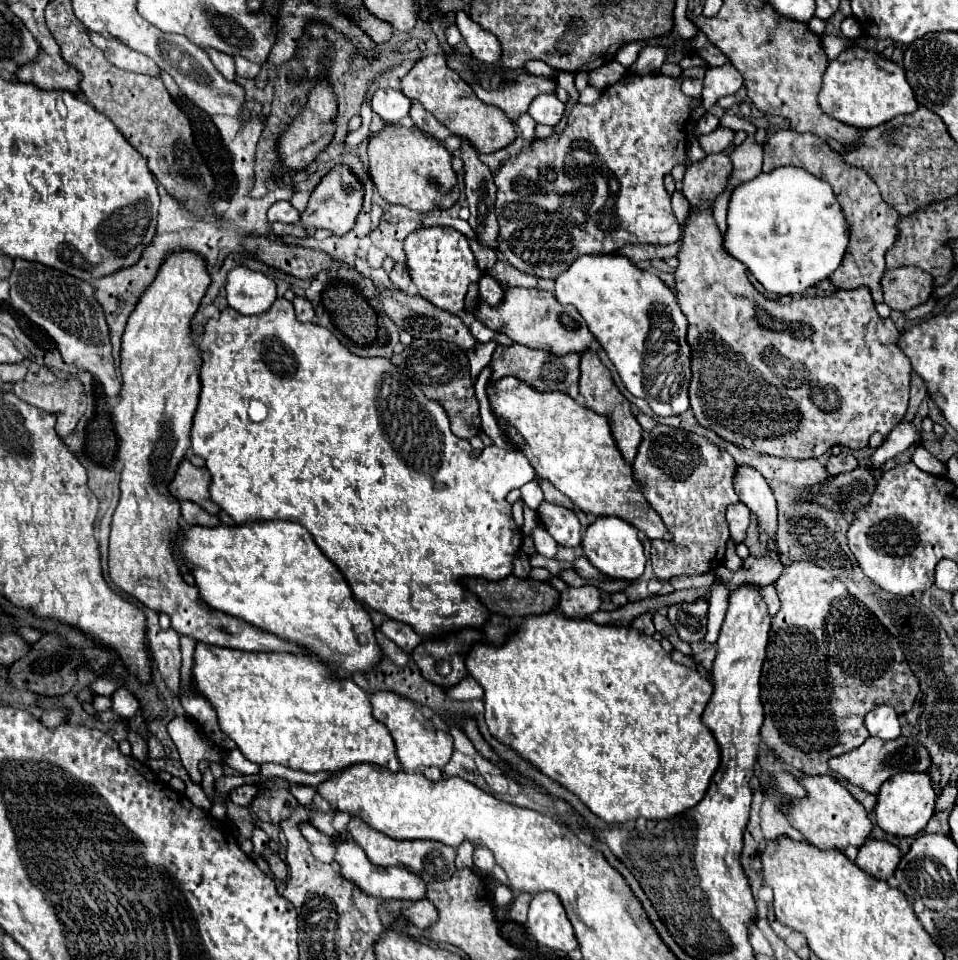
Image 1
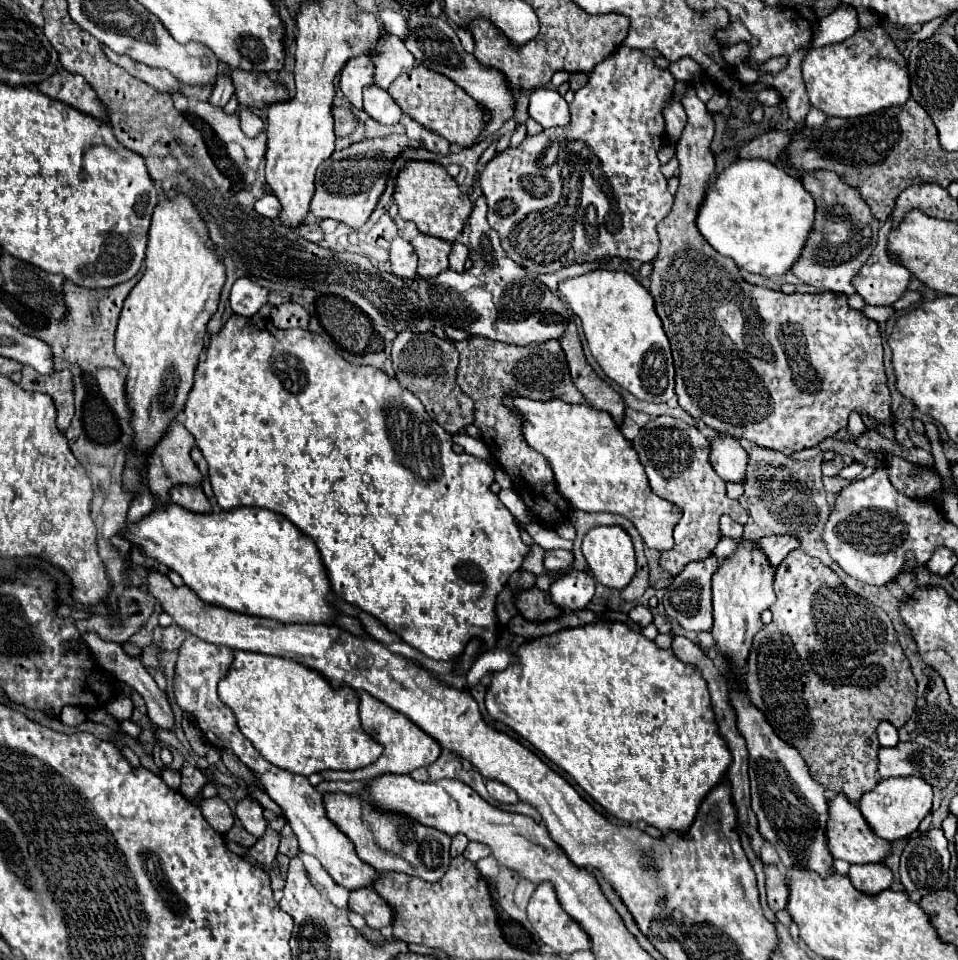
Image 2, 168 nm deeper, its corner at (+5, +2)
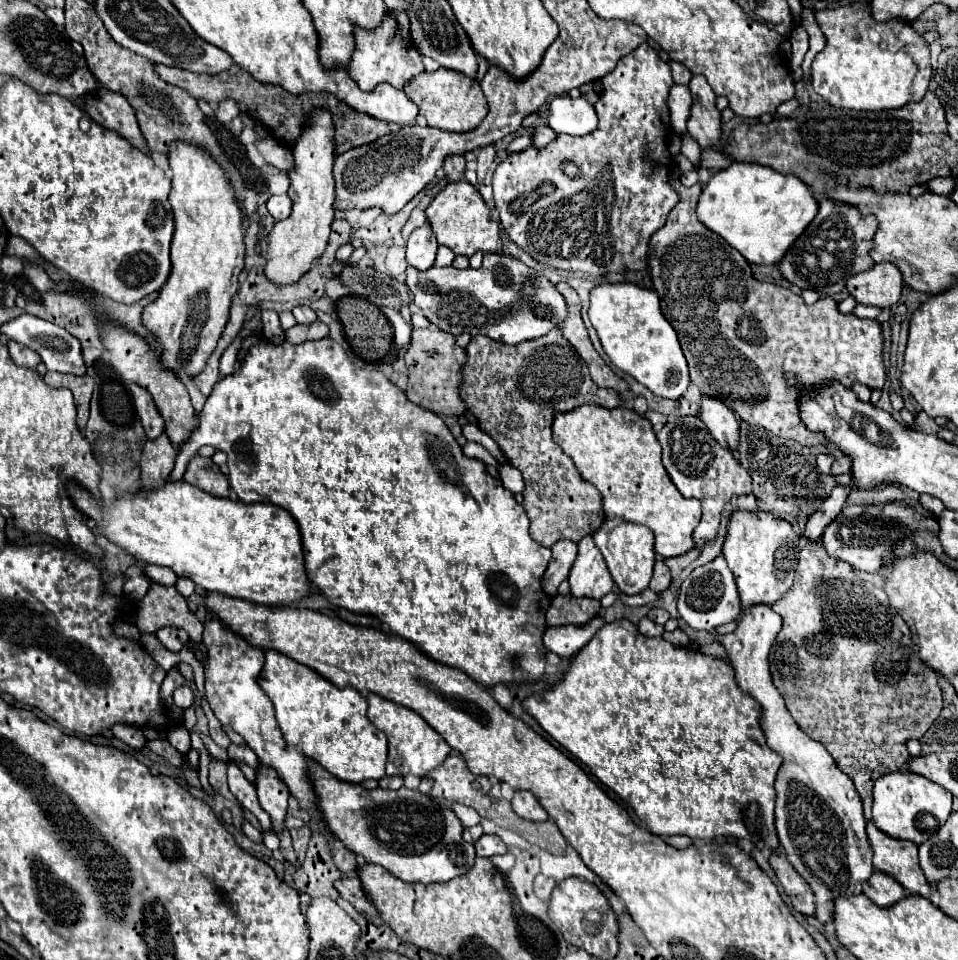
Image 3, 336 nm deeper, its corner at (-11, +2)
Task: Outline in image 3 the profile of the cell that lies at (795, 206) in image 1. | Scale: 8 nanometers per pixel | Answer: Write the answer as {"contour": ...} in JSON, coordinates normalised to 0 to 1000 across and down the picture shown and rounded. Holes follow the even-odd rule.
{"contour":[[[766,168],[762,174],[743,182],[729,209],[729,228],[772,261],[781,274],[812,276],[829,251],[850,230],[854,209],[839,189],[816,182],[793,170]]]}

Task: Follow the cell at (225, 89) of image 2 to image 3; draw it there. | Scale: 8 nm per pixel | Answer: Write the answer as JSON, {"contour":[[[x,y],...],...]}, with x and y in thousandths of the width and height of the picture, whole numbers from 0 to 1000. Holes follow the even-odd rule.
{"contour":[[[236,103],[236,105],[230,107],[230,111],[228,111],[228,120],[225,120],[225,122],[228,122],[230,128],[240,128],[248,118],[251,118],[251,114],[248,114],[246,105]]]}

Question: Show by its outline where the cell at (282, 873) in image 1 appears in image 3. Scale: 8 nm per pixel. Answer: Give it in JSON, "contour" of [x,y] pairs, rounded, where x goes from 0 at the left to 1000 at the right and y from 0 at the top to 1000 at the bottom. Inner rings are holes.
{"contour":[[[271,797],[267,805],[267,824],[271,841],[282,847],[284,853],[284,866],[292,868],[299,861],[299,834],[301,834],[301,820],[284,805],[284,801],[276,801]]]}

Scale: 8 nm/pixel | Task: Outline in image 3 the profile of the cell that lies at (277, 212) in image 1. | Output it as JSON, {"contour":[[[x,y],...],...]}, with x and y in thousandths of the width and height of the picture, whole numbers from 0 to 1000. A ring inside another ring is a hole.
{"contour":[[[284,203],[278,211],[282,224],[288,228],[288,230],[294,230],[303,224],[303,218],[305,218],[305,209],[301,203]]]}

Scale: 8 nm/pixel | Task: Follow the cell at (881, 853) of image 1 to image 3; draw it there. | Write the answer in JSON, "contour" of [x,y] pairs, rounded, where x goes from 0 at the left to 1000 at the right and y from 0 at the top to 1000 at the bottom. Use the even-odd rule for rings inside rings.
{"contour":[[[912,907],[910,914],[906,918],[902,918],[900,930],[906,932],[906,936],[910,936],[914,943],[929,945],[946,932],[946,926],[933,914]]]}

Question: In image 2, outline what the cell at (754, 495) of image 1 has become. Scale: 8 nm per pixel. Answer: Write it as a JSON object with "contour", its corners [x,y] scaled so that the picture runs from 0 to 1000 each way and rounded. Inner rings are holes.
{"contour":[[[749,451],[749,455],[741,459],[741,480],[745,491],[756,501],[768,501],[768,503],[777,501],[781,472],[779,468],[775,468],[770,457]]]}

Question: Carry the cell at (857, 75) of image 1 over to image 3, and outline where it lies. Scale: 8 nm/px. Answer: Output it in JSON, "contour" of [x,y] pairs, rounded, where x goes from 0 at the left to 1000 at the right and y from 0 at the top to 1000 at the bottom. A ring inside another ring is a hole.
{"contour":[[[891,3],[875,9],[852,11],[852,24],[862,36],[862,49],[852,57],[848,66],[848,91],[868,111],[891,116],[921,116],[937,114],[946,107],[960,105],[971,89],[973,68],[967,43],[946,22],[912,24],[904,3]]]}

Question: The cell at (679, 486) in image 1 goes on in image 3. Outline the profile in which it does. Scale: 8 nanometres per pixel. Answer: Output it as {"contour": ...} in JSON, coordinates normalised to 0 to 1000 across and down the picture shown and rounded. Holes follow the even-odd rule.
{"contour":[[[714,434],[712,443],[699,447],[699,439],[685,451],[691,464],[691,482],[706,505],[706,509],[714,518],[727,518],[733,524],[733,541],[724,551],[724,566],[733,570],[733,566],[743,566],[749,557],[749,547],[754,543],[754,530],[770,516],[779,516],[785,511],[785,499],[775,484],[766,478],[764,472],[752,468],[747,459],[741,455],[739,445],[731,439],[731,434]]]}

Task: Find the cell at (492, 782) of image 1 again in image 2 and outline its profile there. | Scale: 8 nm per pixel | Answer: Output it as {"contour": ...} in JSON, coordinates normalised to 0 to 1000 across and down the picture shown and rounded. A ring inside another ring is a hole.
{"contour":[[[509,814],[507,820],[509,820],[509,826],[511,826],[518,834],[522,834],[522,836],[534,836],[534,839],[541,836],[539,824],[532,822],[530,818],[526,818],[526,816],[522,816],[522,814]]]}

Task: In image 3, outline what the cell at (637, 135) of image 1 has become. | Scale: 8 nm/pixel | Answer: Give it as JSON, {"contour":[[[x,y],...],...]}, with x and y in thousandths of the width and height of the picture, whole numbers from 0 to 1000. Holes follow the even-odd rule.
{"contour":[[[670,45],[666,51],[660,55],[651,57],[643,72],[628,82],[628,95],[624,99],[624,105],[620,109],[624,118],[624,134],[610,141],[610,143],[597,143],[597,141],[580,141],[576,149],[570,153],[551,153],[543,159],[532,159],[526,168],[520,170],[514,186],[516,195],[516,207],[518,207],[518,220],[522,226],[524,236],[532,245],[532,249],[549,261],[557,272],[582,280],[582,282],[608,282],[614,286],[633,286],[633,284],[647,284],[647,282],[662,282],[662,280],[674,280],[676,278],[676,266],[678,266],[678,247],[693,236],[697,222],[706,216],[710,209],[708,199],[699,193],[699,172],[701,172],[701,161],[697,159],[697,143],[699,143],[699,118],[697,118],[697,95],[704,89],[699,68],[693,66],[687,59],[687,53],[681,51],[676,45]]]}

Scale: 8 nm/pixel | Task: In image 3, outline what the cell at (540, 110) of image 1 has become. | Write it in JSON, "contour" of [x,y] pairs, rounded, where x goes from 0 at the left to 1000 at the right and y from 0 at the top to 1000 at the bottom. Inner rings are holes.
{"contour":[[[582,99],[574,105],[572,130],[580,139],[614,141],[622,134],[624,122],[620,111],[610,101],[597,103],[593,99]]]}

